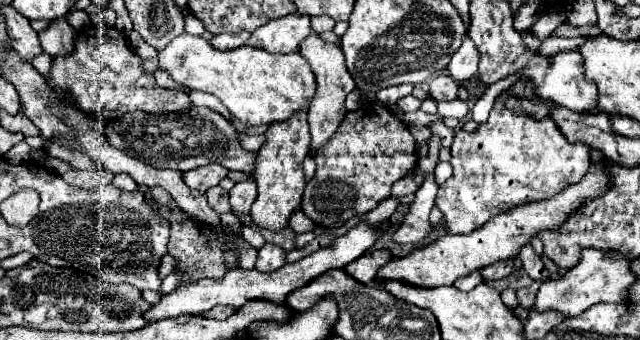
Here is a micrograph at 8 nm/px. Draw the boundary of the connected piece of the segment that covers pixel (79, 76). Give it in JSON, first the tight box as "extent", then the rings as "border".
{"extent":[51,26,191,120],"border":[[[95,26],[79,32],[75,52],[67,58],[55,58],[51,66],[51,82],[71,94],[71,102],[99,120],[117,120],[127,112],[179,112],[191,106],[189,96],[181,90],[169,90],[155,84],[155,78],[145,72],[143,60],[129,48],[123,32],[111,26]]]}

